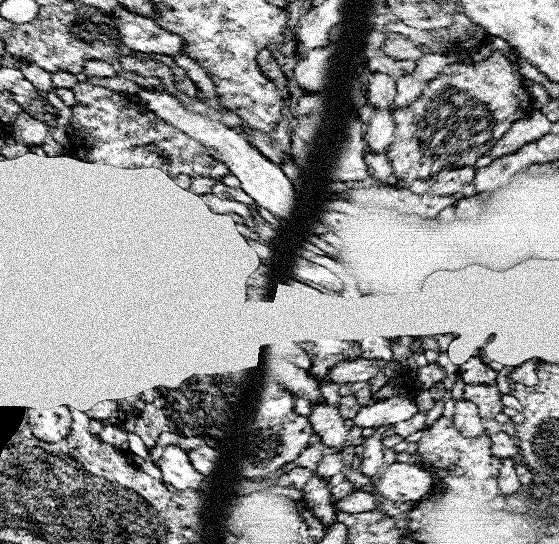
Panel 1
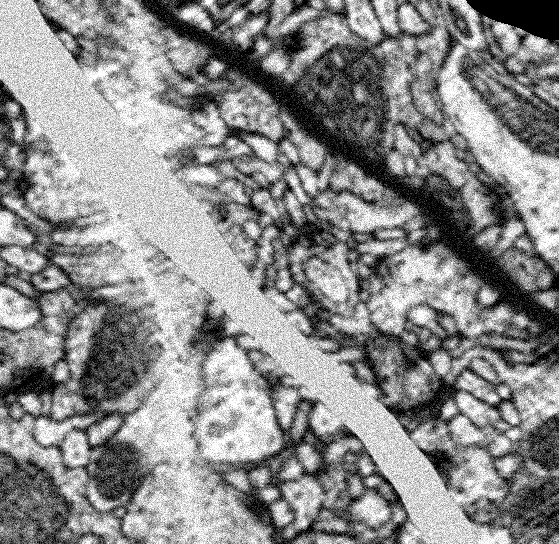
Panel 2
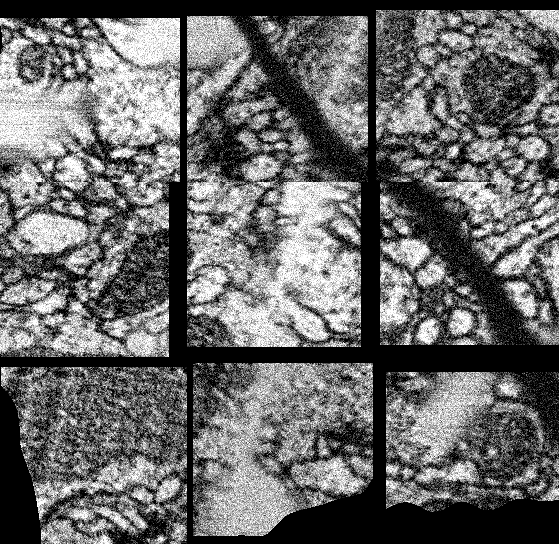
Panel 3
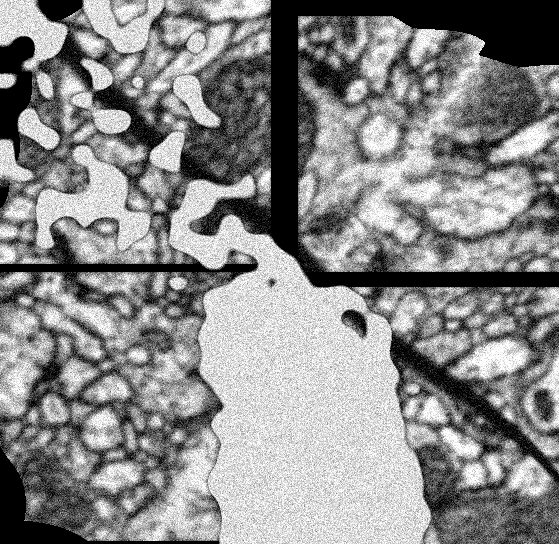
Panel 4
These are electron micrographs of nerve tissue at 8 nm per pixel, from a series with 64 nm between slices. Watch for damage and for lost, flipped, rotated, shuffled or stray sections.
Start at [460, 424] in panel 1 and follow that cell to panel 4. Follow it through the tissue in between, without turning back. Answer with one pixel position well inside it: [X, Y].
[102, 430]

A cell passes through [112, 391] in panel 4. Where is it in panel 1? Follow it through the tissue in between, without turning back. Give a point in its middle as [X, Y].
[488, 398]

